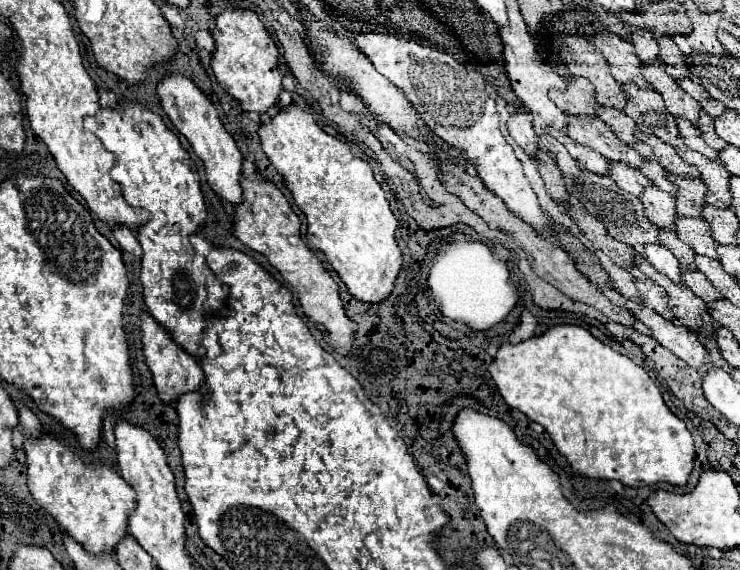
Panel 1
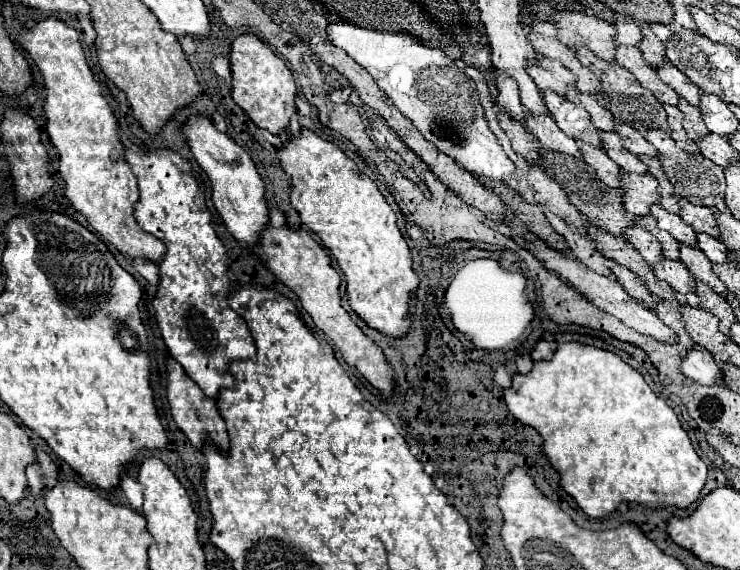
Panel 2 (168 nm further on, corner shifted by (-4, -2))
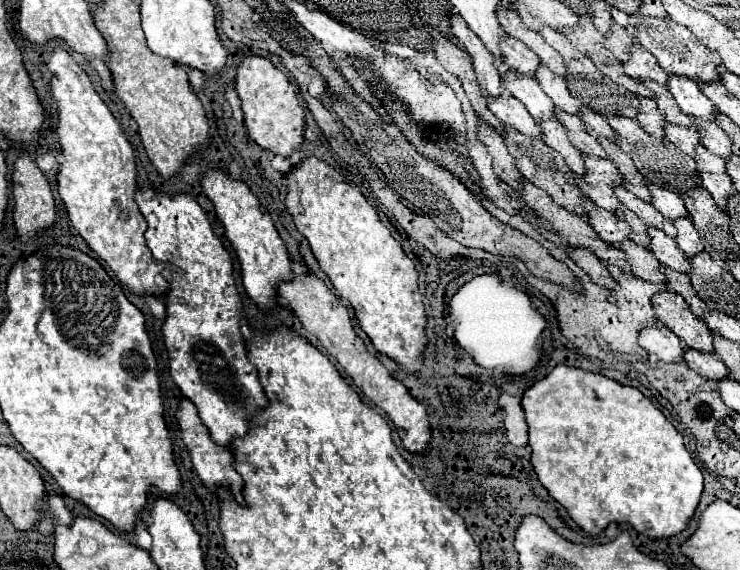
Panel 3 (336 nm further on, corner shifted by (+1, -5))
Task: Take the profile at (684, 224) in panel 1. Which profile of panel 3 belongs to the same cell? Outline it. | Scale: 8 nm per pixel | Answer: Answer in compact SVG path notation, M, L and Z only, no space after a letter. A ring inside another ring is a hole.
M616 187L614 193L618 195L620 203L626 205L630 211L634 211L634 213L636 213L636 215L638 215L648 227L662 229L668 237L676 237L676 229L674 229L674 225L668 223L668 221L662 217L662 213L656 211L650 203L646 203L646 201L642 201L642 199L638 199L638 197L634 197L634 195L632 195L630 191L626 191L624 187Z

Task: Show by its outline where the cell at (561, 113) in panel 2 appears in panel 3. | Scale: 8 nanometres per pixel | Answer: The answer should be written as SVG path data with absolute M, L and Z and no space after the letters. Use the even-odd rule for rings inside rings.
M508 71L504 79L504 87L518 99L524 103L524 107L530 111L530 115L534 119L558 119L556 115L556 107L554 103L550 101L550 97L540 89L538 81L536 79L528 79L528 77L522 77L520 73L514 73L514 71Z

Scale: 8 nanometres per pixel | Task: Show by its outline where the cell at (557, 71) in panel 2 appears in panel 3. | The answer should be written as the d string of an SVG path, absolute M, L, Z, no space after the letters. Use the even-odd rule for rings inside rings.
M510 35L502 37L502 55L504 55L504 63L508 65L508 69L514 69L526 77L534 77L534 73L540 65L538 55L534 55L534 51L526 49L526 45L522 45L522 41L518 41Z

